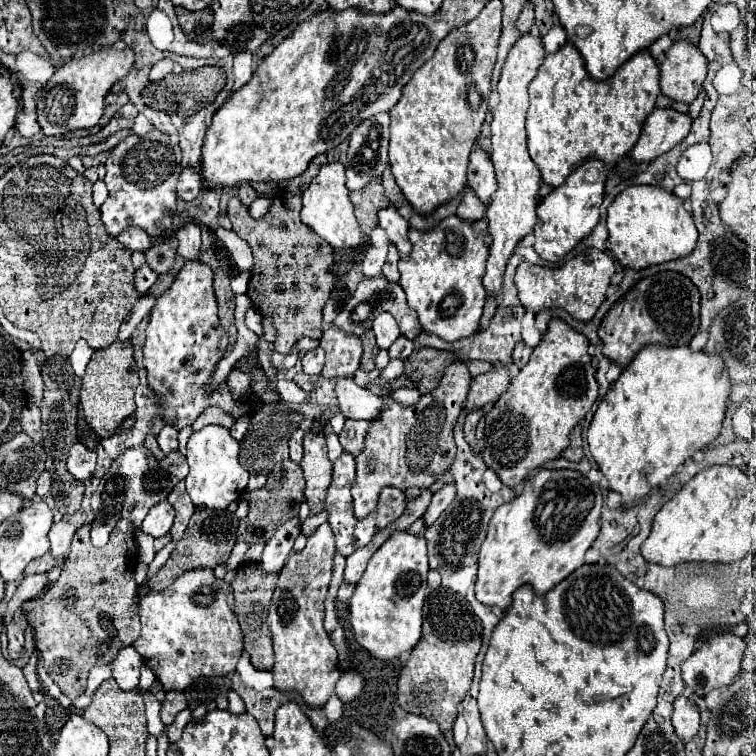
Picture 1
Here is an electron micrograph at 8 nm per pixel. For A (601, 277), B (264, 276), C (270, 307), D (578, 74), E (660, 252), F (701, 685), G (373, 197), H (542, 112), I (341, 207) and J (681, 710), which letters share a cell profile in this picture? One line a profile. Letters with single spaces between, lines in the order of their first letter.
A
B C
D H
E
F
G
I
J

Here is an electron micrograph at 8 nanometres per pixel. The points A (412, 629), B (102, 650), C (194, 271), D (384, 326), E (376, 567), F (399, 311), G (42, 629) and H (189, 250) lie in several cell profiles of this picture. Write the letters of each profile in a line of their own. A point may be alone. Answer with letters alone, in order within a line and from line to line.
A E
B G
C
D
F
H

